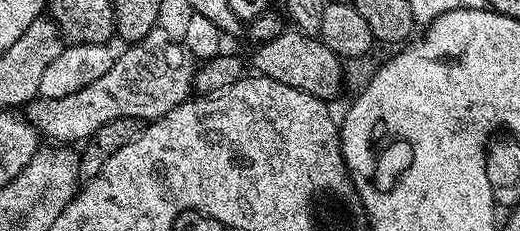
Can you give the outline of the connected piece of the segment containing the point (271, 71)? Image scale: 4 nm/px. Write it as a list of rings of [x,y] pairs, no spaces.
[[[285,29],[277,37],[273,37],[273,41],[265,41],[258,44],[254,51],[254,70],[273,81],[281,81],[281,85],[293,85],[293,89],[301,89],[305,93],[309,93],[311,96],[316,96],[324,101],[332,101],[331,99],[335,98],[343,87],[344,64],[339,56],[333,53],[333,49],[329,49],[317,37],[310,38],[296,29]]]

